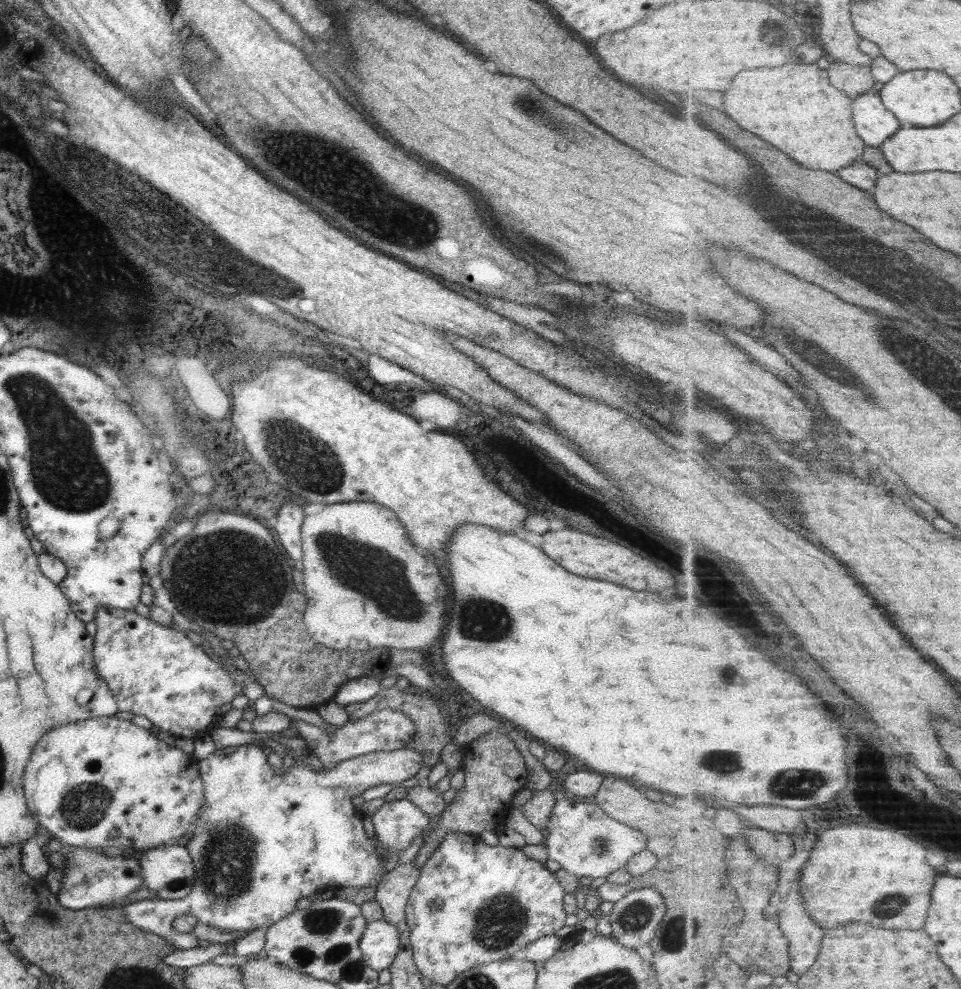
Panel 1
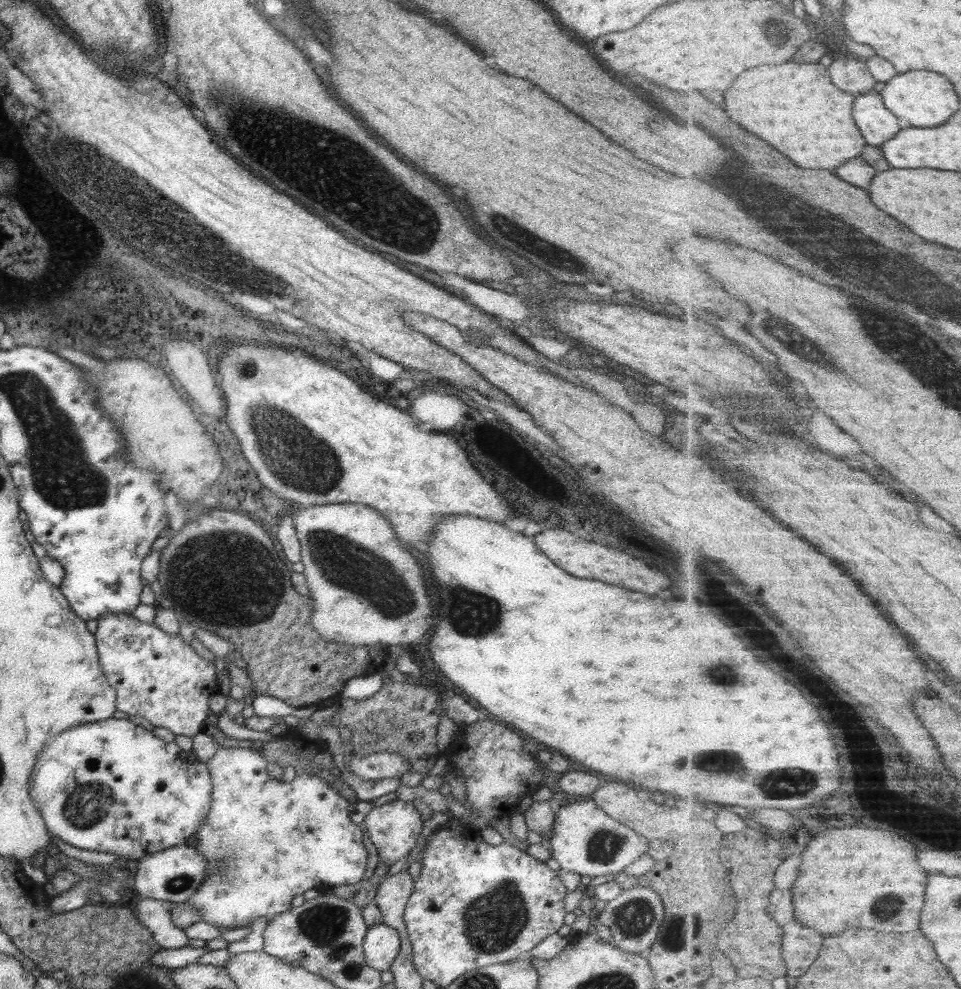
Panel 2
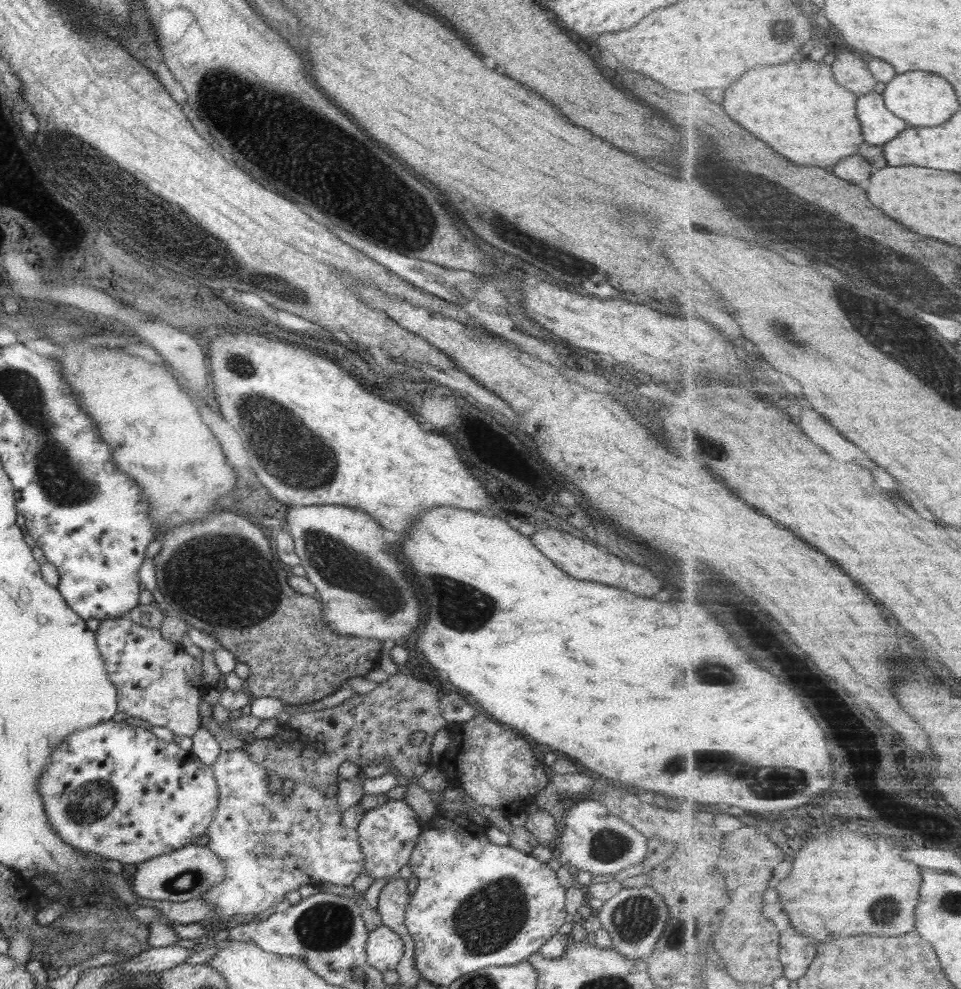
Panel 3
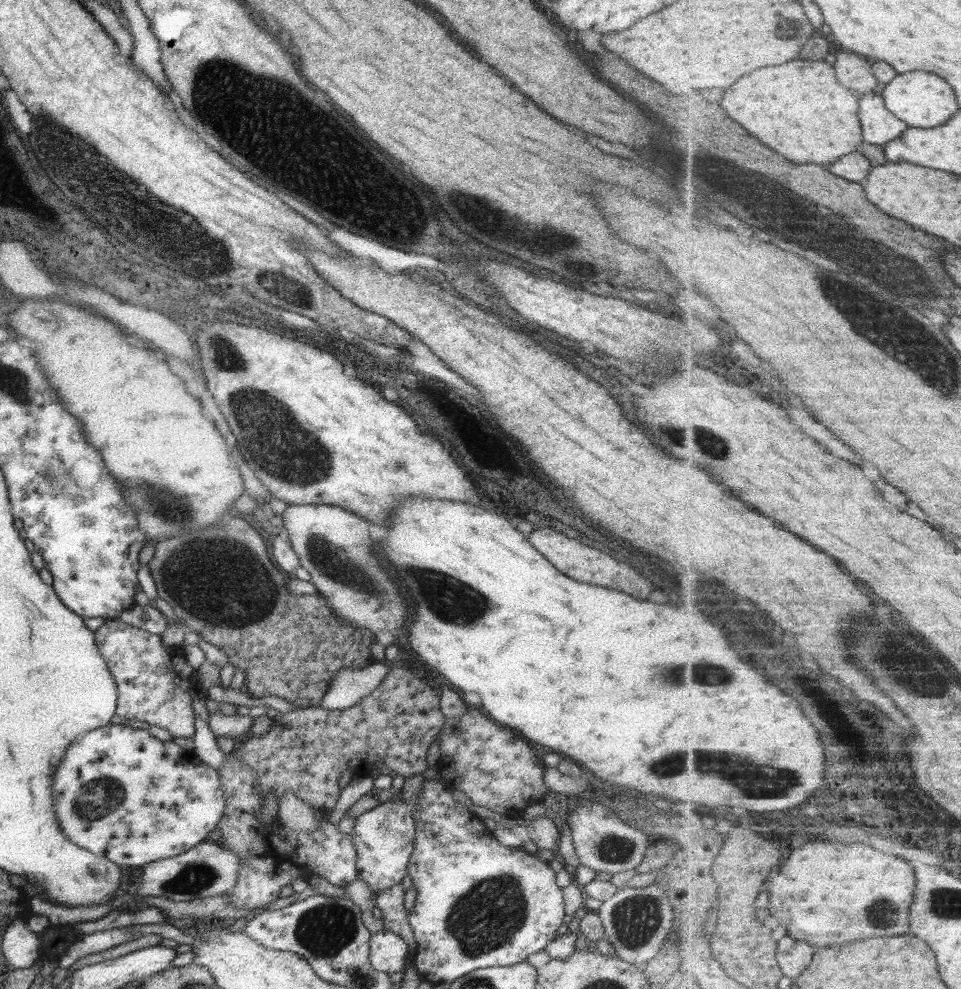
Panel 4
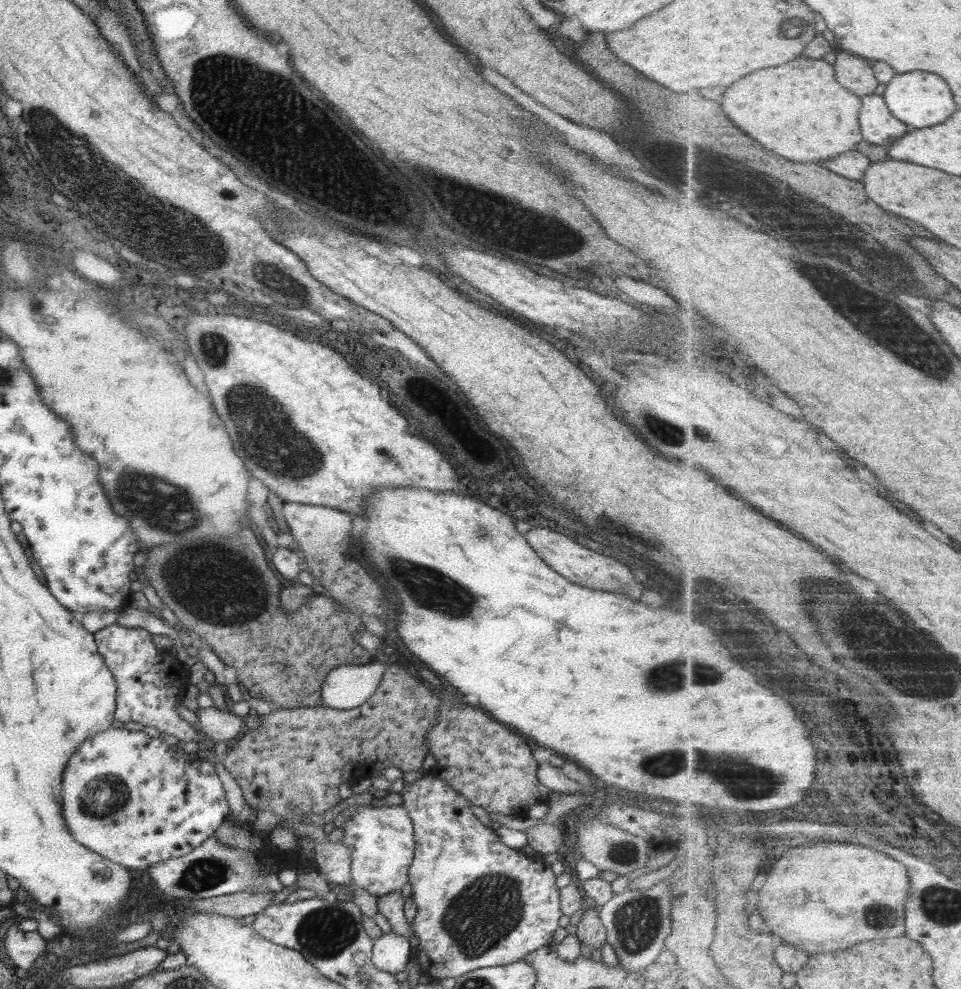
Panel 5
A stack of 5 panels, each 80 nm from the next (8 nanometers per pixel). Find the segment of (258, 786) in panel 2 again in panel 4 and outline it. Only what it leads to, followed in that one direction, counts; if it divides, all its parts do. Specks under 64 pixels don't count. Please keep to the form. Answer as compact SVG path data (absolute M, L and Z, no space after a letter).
M227 752L226 759L221 763L220 768L217 770L218 775L220 776L220 783L222 784L222 789L224 790L224 803L225 809L223 809L223 817L221 817L221 821L217 823L217 827L215 827L215 832L219 832L220 834L220 845L223 850L229 850L229 852L233 852L235 854L235 858L240 858L240 867L239 871L237 871L237 883L235 883L235 887L233 889L229 889L226 894L221 894L223 896L227 895L230 898L230 901L240 909L254 909L259 907L266 907L272 901L276 900L279 897L279 892L283 886L287 886L291 884L291 880L297 880L297 878L307 878L307 876L311 876L311 874L317 874L317 876L321 876L325 881L329 882L329 884L333 884L333 886L337 887L347 887L351 882L357 879L357 875L355 875L355 849L353 849L353 845L351 845L351 834L341 834L337 829L337 824L333 825L328 822L329 814L328 810L321 810L321 814L313 814L313 818L318 822L318 828L312 833L295 833L292 830L286 829L279 822L279 816L275 815L275 820L273 822L264 824L260 817L261 814L261 805L263 801L258 797L258 792L256 792L256 780L252 773L248 769L246 764L240 764L232 754Z

